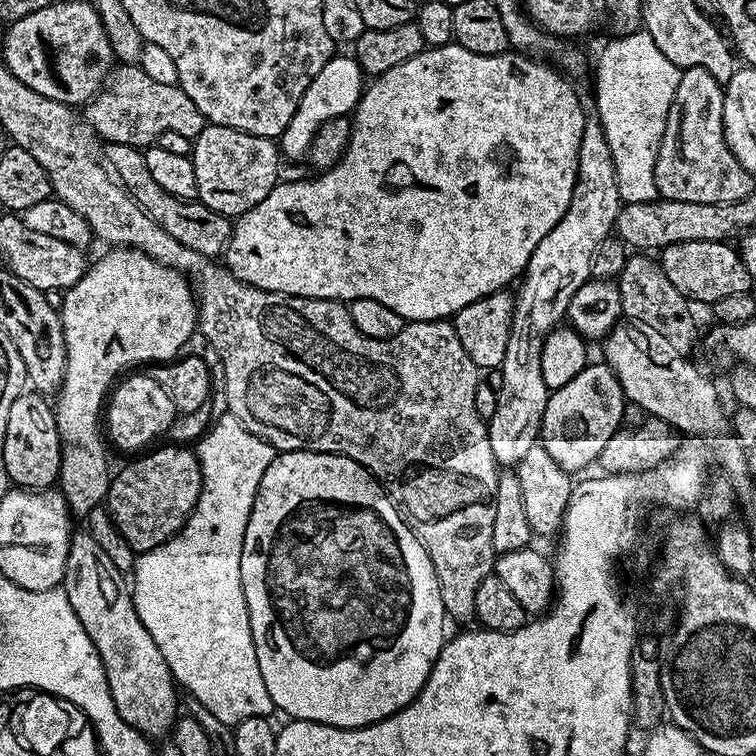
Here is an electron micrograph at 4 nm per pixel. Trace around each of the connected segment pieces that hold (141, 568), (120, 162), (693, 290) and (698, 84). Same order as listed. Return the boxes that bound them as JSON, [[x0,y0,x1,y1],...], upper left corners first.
[[130,414,274,726],[106,144,233,258],[658,240,754,306],[654,68,754,204]]

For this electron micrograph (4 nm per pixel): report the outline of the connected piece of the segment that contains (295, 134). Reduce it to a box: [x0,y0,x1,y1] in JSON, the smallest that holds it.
[278,54,366,161]

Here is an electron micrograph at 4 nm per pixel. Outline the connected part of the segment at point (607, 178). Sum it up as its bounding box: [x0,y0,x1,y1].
[486,119,621,465]

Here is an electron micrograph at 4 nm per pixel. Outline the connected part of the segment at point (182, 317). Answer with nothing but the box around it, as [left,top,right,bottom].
[54,247,198,518]

